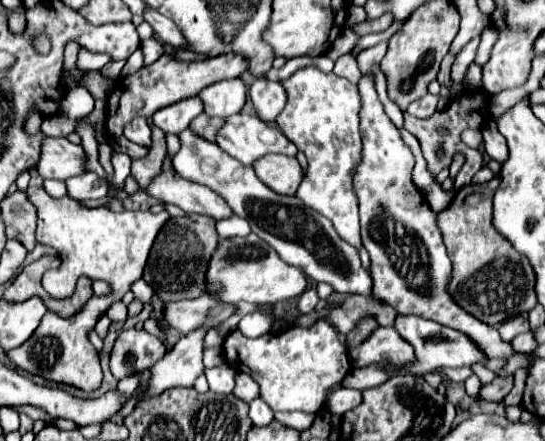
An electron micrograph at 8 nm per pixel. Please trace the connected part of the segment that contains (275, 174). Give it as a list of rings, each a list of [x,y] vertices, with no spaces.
[[[268,154],[254,164],[256,176],[274,192],[284,196],[294,196],[298,184],[304,178],[304,170],[294,156]]]

